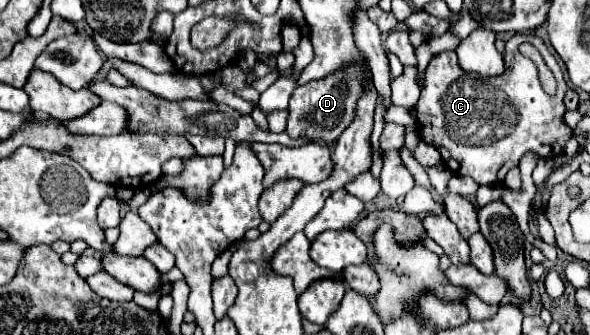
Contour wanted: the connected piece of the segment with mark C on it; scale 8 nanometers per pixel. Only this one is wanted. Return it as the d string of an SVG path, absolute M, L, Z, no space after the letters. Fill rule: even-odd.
M514 35L506 43L504 61L504 75L480 77L460 69L454 51L444 51L430 61L426 69L426 87L416 103L420 137L440 151L448 169L458 175L472 177L478 185L502 185L506 173L516 167L526 153L534 153L538 157L562 155L566 141L574 133L564 123L566 107L562 99L568 85L560 65L544 41L534 35ZM526 41L540 47L542 59L554 73L558 83L558 93L554 97L544 93L536 65L520 55L518 47Z

